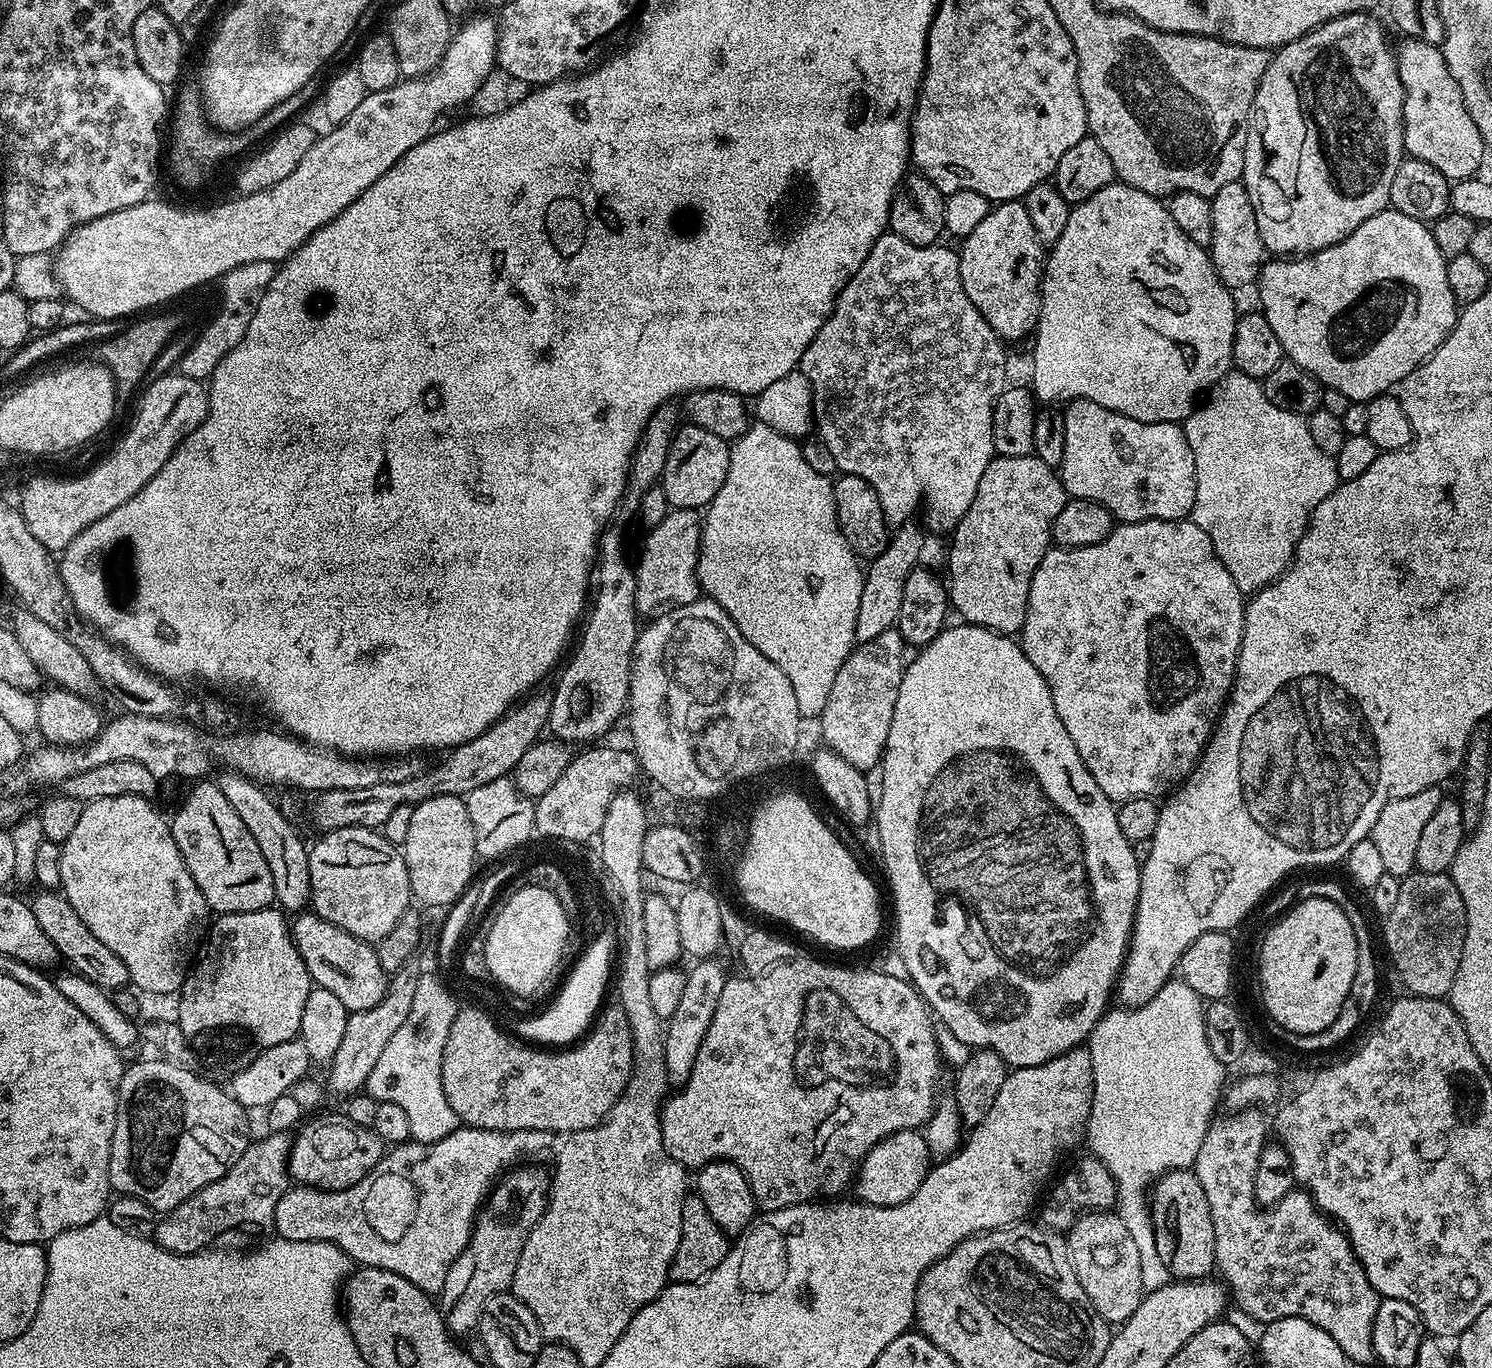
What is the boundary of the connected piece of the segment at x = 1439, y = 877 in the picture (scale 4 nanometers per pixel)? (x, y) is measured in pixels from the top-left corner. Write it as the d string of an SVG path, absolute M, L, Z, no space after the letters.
M1413 871L1412 875L1401 879L1398 890L1398 903L1390 914L1383 917L1384 944L1388 947L1388 956L1405 984L1407 991L1413 996L1443 1000L1451 993L1454 978L1458 974L1458 966L1462 962L1462 946L1466 938L1466 906L1462 902L1462 894L1458 894L1458 886L1454 886L1448 872Z

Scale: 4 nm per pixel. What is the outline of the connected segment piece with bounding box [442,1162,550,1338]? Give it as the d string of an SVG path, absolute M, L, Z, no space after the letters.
M524 1162L513 1166L496 1180L479 1210L467 1246L446 1274L442 1289L443 1307L446 1309L448 1330L453 1337L475 1333L480 1327L480 1315L488 1299L512 1287L522 1246L526 1246L526 1238L530 1238L534 1226L538 1226L542 1214L548 1209L550 1172L547 1167L539 1168L536 1164Z

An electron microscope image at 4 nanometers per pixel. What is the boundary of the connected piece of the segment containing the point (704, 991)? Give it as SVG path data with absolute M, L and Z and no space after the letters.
M700 958L692 969L686 972L686 987L682 990L682 998L674 1014L664 1030L664 1065L668 1071L668 1084L682 1086L690 1078L694 1058L698 1058L698 1050L706 1038L706 1030L710 1030L710 1022L714 1022L714 1014L718 1010L718 1002L722 998L722 990L726 986L729 973L716 958Z

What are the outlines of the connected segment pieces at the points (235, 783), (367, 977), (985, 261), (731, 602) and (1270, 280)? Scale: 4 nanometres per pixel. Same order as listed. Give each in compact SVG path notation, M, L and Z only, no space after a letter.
M227 770L215 777L215 784L226 794L226 802L234 806L238 818L246 825L246 830L254 834L254 842L258 842L258 850L262 850L262 858L266 858L266 866L270 866L270 875L274 877L275 903L285 913L300 914L309 907L312 891L310 890L310 862L308 861L309 845L304 844L296 828L284 817L284 812L267 796L265 789L237 772Z
M315 914L297 915L290 927L292 940L296 943L298 954L302 954L302 962L306 962L306 970L312 976L315 987L330 990L330 994L336 995L338 1002L342 1002L349 1012L370 1010L382 1002L388 992L390 976L382 970L376 949L369 941L359 940L354 934Z
M1023 202L997 203L986 218L982 218L981 224L969 236L963 237L961 244L964 245L958 248L958 255L966 298L978 306L1001 340L1011 342L1023 336L1031 337L1036 321L1040 319L1040 278L1046 248L1041 244Z
M759 422L749 423L748 428L741 436L737 437L731 445L730 470L726 474L726 482L722 482L722 490L713 498L712 503L706 509L706 519L702 524L700 534L700 557L698 558L698 582L700 591L707 599L718 602L726 614L738 626L738 630L786 678L790 678L790 686L794 686L794 698L798 698L798 710L801 717L819 718L826 710L826 698L830 698L830 686L834 686L834 678L840 667L848 660L848 655L854 651L856 644L856 623L858 622L858 602L862 602L862 586L864 585L865 569L861 561L846 542L842 530L838 526L836 507L834 506L834 494L832 493L833 481L827 475L814 470L803 458L801 445L791 436L782 436L770 426Z
M1385 210L1374 214L1374 218L1366 218L1354 234L1350 234L1342 242L1330 246L1321 252L1314 252L1311 256L1301 256L1299 258L1272 258L1260 269L1258 289L1260 288L1260 304L1266 322L1270 322L1270 330L1278 337L1278 342L1282 346L1285 357L1292 360L1302 370L1306 370L1316 380L1319 380L1324 388L1342 390L1346 398L1354 402L1367 402L1373 400L1375 396L1382 396L1391 393L1393 389L1402 383L1406 374L1413 372L1417 366L1432 357L1446 342L1446 338L1454 330L1458 315L1458 305L1454 298L1454 290L1450 290L1450 278L1446 278L1447 259L1438 250L1438 242L1434 242L1431 227L1423 220L1415 220L1406 214L1395 210Z

